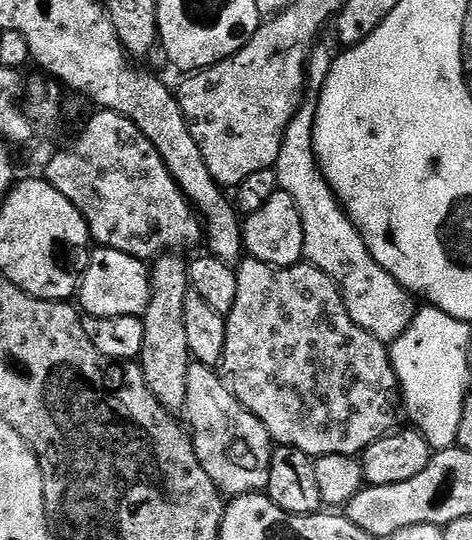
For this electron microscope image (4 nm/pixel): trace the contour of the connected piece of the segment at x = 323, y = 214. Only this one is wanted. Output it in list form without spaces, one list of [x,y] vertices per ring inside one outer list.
[[[323,44],[311,49],[307,61],[307,84],[303,91],[303,102],[299,111],[289,120],[287,131],[281,144],[281,152],[273,167],[279,189],[289,192],[297,200],[297,212],[301,212],[301,224],[305,228],[305,248],[303,257],[312,266],[321,268],[339,285],[343,293],[345,308],[353,316],[357,328],[365,328],[369,336],[377,336],[384,344],[396,342],[409,328],[417,313],[417,302],[365,248],[365,240],[351,218],[343,211],[339,198],[331,191],[330,184],[319,170],[319,161],[315,159],[315,108],[319,93],[323,91],[325,80],[331,71],[333,50]]]

